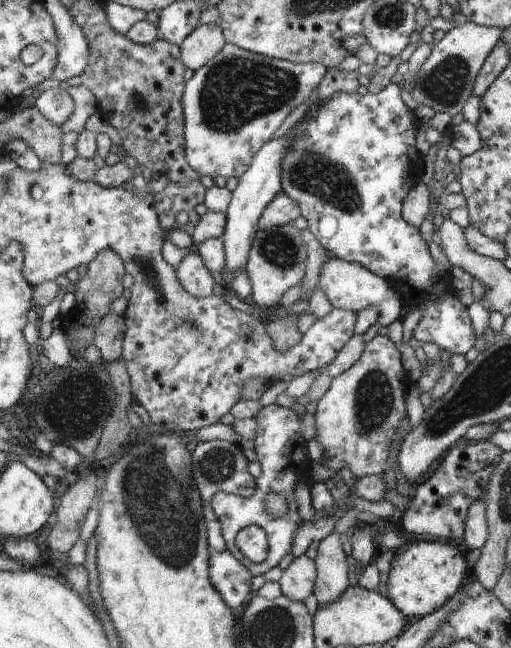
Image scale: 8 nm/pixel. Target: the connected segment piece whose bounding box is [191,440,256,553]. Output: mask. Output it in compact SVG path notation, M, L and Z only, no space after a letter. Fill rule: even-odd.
M223 440L198 441L197 446L192 455L192 476L196 483L202 505L203 517L207 526L207 539L212 550L221 553L227 550L227 546L221 533L221 528L211 509L211 498L217 492L225 492L228 494L238 495L249 499L254 496L256 490L256 479L250 475L248 471L248 459L243 453L240 444L231 443Z

